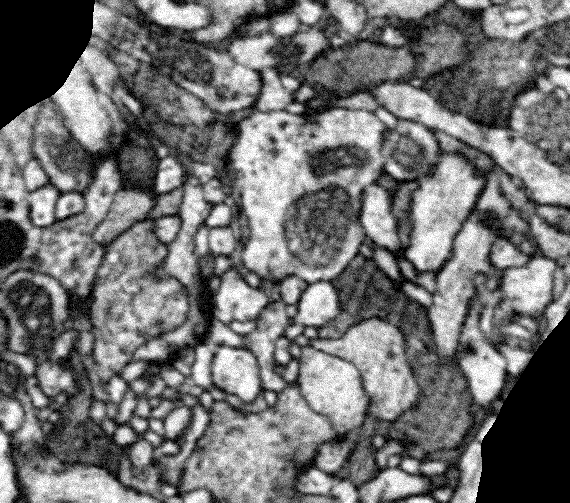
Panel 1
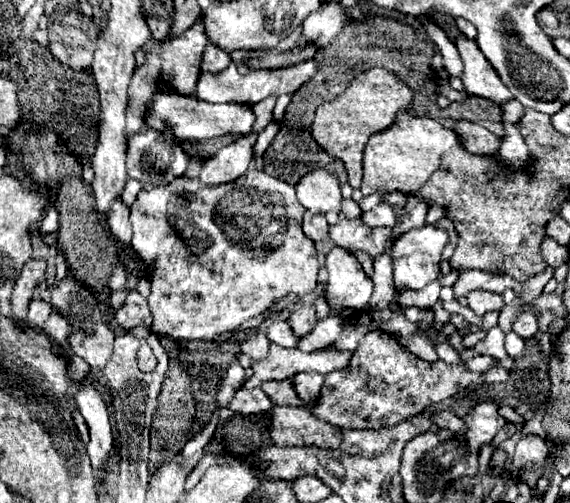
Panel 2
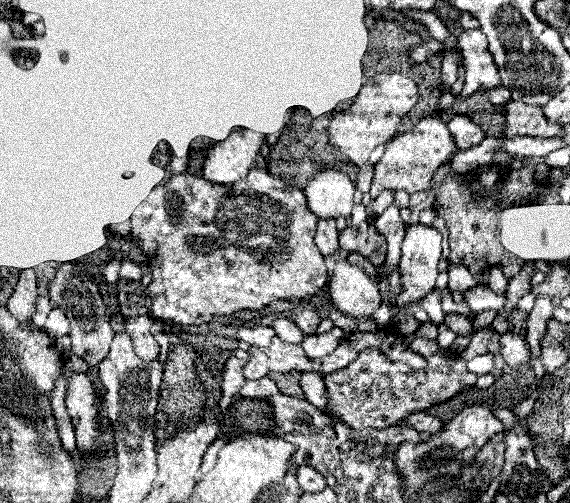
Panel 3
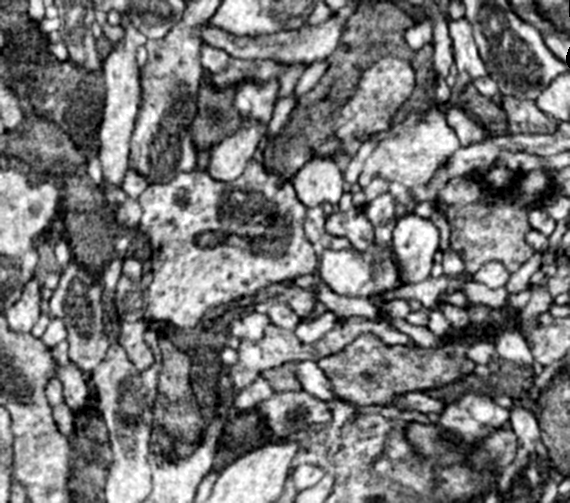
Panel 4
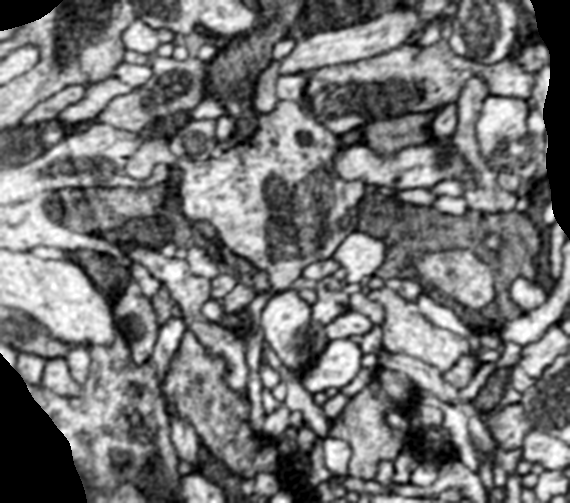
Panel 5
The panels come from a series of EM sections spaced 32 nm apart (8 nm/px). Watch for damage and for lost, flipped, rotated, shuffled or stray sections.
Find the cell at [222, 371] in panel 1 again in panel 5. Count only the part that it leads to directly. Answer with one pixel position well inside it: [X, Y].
[340, 361]

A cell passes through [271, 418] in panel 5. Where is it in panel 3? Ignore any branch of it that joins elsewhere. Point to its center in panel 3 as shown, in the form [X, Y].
[446, 338]

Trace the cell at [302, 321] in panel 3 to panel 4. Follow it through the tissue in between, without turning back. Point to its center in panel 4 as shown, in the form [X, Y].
[303, 303]

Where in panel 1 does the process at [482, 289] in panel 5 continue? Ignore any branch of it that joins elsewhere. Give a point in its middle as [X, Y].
[375, 346]

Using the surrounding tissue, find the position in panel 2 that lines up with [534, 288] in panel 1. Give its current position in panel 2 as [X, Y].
[233, 20]

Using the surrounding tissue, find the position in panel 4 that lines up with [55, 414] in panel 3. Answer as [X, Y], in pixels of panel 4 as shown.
[53, 403]

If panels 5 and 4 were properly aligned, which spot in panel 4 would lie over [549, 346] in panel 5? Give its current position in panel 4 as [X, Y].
[463, 39]

